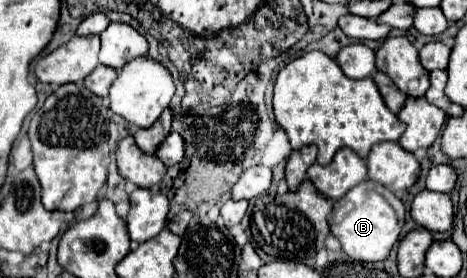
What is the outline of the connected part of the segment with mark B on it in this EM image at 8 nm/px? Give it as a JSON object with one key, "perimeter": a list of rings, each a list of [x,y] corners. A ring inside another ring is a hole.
{"perimeter":[[[367,181],[353,187],[341,201],[333,205],[333,213],[329,219],[331,233],[341,241],[343,251],[355,261],[383,261],[387,259],[391,247],[397,243],[403,221],[399,221],[395,209],[389,201]]]}

